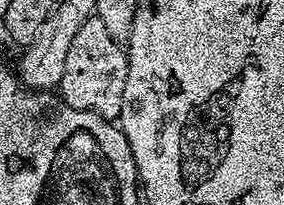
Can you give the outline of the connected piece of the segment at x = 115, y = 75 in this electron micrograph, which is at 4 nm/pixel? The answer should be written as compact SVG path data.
M94 16L81 23L81 31L73 35L69 55L65 55L65 75L61 75L61 83L57 86L61 100L77 111L89 111L104 121L118 122L126 78L127 54L124 46L109 35L108 28L99 17Z

